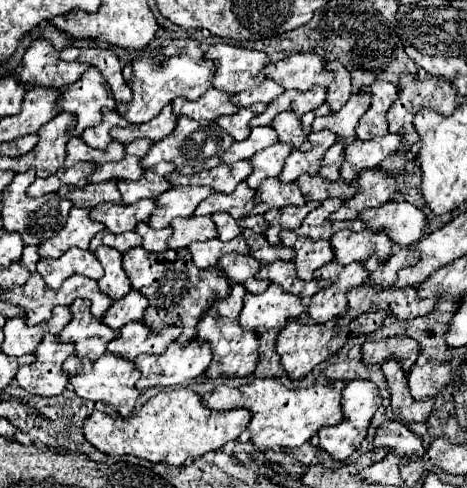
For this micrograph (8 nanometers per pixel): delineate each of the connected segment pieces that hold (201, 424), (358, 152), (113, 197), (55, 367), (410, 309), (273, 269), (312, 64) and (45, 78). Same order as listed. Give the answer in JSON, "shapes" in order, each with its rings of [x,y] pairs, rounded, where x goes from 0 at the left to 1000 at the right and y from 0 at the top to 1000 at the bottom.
{"shapes":[[[[355,795],[321,816],[300,844],[278,857],[240,857],[201,840],[180,873],[180,898],[214,926],[231,934],[283,930],[321,947],[351,947],[364,955],[390,955],[450,922],[471,922],[484,906],[505,902],[531,873],[531,840],[458,844],[441,836],[428,811],[407,795]]],[[[827,275],[818,283],[792,287],[758,287],[737,303],[737,328],[728,340],[728,357],[741,373],[762,369],[775,348],[805,344],[822,324],[844,316],[861,291],[857,275]]],[[[231,369],[218,377],[188,377],[180,385],[154,385],[154,389],[150,389],[150,381],[133,381],[124,389],[124,402],[150,410],[154,422],[163,422],[163,426],[201,426],[223,414],[257,418],[248,369]]],[[[94,684],[77,717],[77,742],[39,758],[39,791],[77,811],[124,811],[146,791],[146,770],[133,762],[133,742],[154,725],[158,709],[124,701],[116,684]]],[[[784,582],[754,590],[745,602],[745,635],[724,648],[719,668],[741,668],[758,652],[784,639],[809,639],[827,635],[852,656],[874,656],[874,652],[895,652],[921,639],[934,615],[895,615],[891,598],[844,598],[844,590],[822,590],[822,594],[801,594]]],[[[587,537],[578,545],[565,545],[557,553],[557,561],[548,561],[548,570],[570,570],[582,582],[600,582],[612,598],[634,602],[642,611],[655,607],[672,607],[681,594],[690,594],[694,586],[702,586],[702,574],[668,574],[668,578],[647,578],[634,566],[630,541],[625,537]]],[[[672,107],[630,111],[591,131],[574,131],[561,156],[595,168],[608,184],[655,189],[668,176],[702,176],[715,164],[711,148],[694,143],[694,119]]],[[[73,82],[47,119],[39,168],[64,176],[116,176],[116,184],[154,172],[158,164],[124,164],[124,107],[103,82]]]]}

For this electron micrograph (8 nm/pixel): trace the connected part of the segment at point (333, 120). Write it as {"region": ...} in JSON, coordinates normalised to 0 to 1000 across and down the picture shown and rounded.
{"region":[[[758,193],[749,197],[749,205],[732,217],[728,230],[719,234],[702,234],[694,242],[677,242],[668,254],[672,270],[685,266],[707,266],[715,270],[728,287],[749,287],[762,283],[762,254],[771,250],[775,234],[784,230],[784,221],[792,217],[792,197],[788,193]]]}

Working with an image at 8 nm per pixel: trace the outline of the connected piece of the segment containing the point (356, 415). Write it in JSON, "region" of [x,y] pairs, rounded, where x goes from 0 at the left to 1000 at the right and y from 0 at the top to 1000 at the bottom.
{"region":[[[754,779],[741,787],[741,795],[732,799],[732,848],[737,848],[737,861],[732,869],[719,869],[719,873],[707,873],[707,877],[690,877],[681,885],[681,914],[711,939],[711,943],[741,943],[749,930],[758,930],[775,902],[784,898],[784,881],[792,873],[792,861],[801,852],[801,844],[814,836],[818,828],[818,811],[809,803],[809,791],[788,783],[788,779]]]}

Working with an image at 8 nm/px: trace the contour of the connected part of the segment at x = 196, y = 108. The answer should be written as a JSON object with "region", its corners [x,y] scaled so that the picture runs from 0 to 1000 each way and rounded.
{"region":[[[458,180],[445,184],[437,197],[428,197],[415,209],[373,201],[368,225],[377,238],[403,238],[411,246],[463,246],[475,234],[510,230],[510,221],[493,213],[493,193],[467,189]]]}

